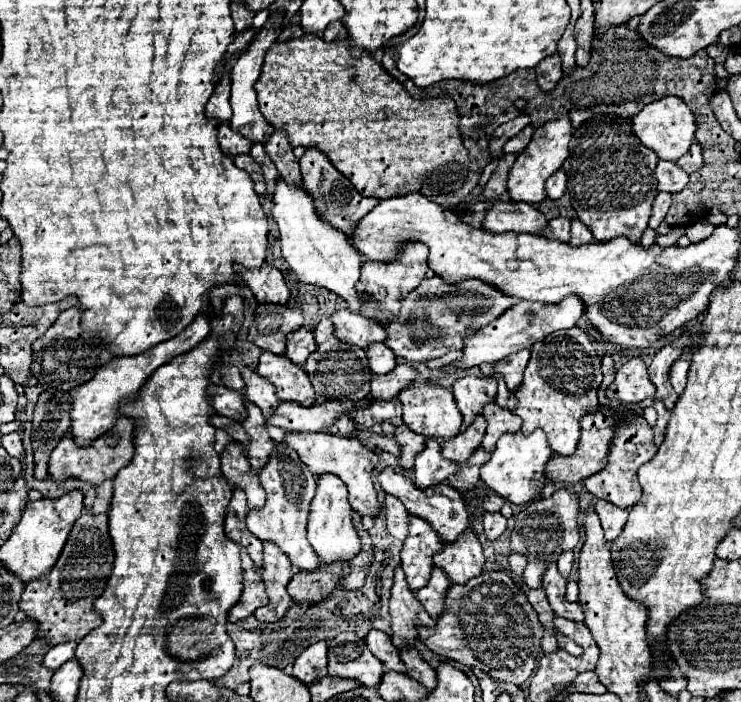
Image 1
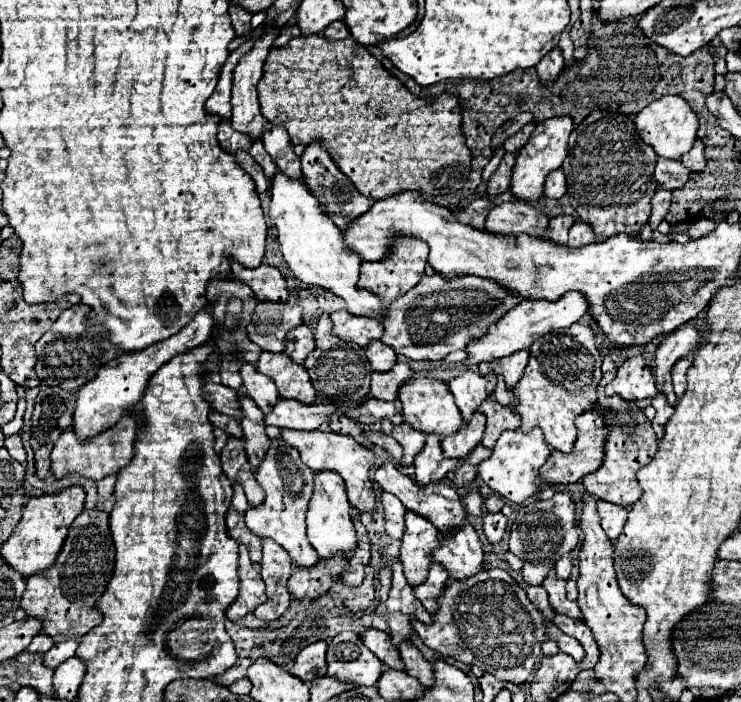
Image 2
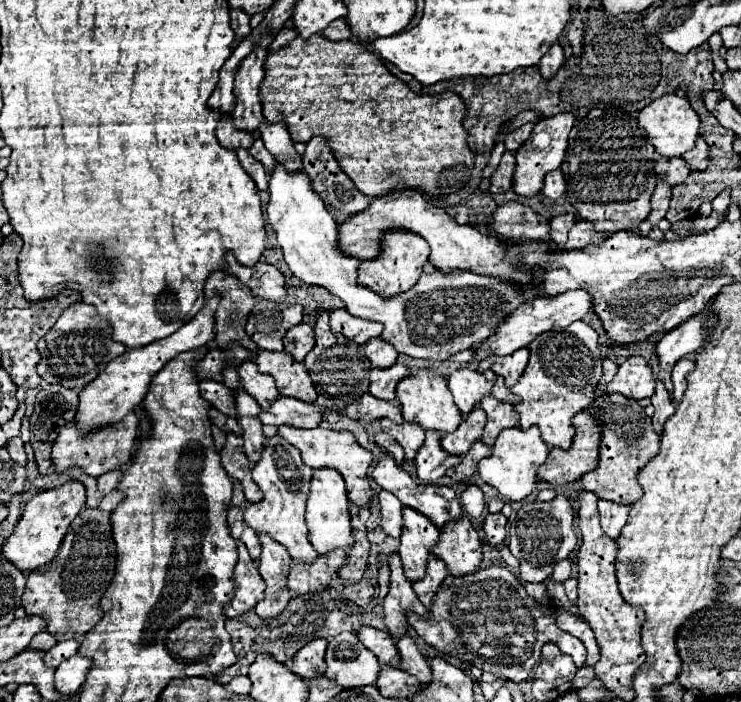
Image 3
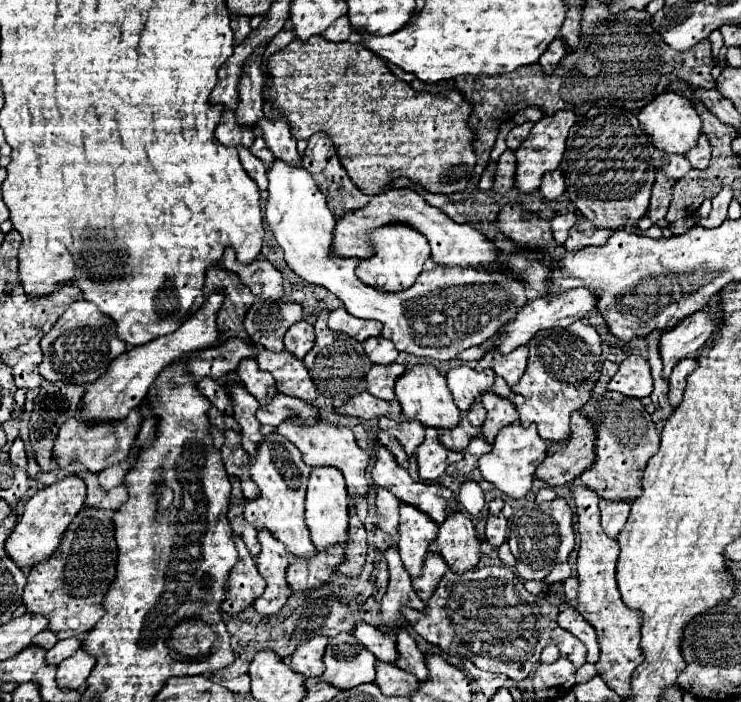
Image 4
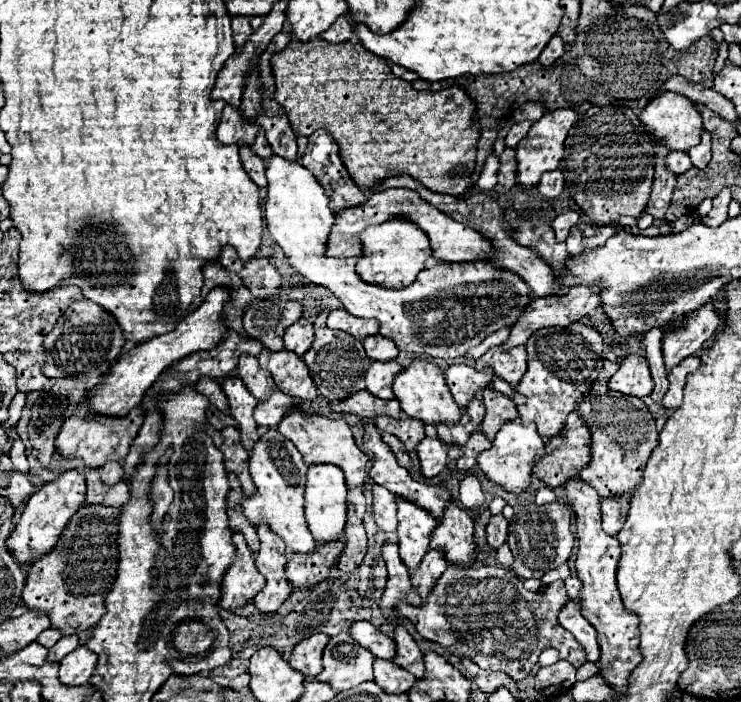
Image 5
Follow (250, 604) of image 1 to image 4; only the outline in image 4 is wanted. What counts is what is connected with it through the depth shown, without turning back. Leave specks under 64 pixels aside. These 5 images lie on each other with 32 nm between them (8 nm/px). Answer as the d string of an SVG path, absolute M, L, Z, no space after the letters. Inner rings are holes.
M234 536L234 544L238 550L238 562L234 564L232 572L228 574L228 592L222 604L222 610L236 616L246 606L254 604L254 600L264 592L266 580L256 570L254 558L248 552L242 536Z

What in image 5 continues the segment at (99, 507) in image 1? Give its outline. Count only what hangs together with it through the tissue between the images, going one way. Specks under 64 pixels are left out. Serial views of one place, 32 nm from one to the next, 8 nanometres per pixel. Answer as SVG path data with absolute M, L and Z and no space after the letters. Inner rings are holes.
M108 462L106 468L100 468L100 478L102 478L102 482L108 484L108 486L120 482L120 476L122 476L122 466L120 466L120 462Z

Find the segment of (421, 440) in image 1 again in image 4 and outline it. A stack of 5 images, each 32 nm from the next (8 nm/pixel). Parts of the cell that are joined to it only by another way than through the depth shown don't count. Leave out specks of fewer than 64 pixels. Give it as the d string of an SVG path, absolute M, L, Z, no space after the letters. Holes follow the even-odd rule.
M380 418L378 426L382 430L386 430L388 434L392 434L406 450L408 456L412 456L412 452L422 444L424 440L424 426L416 424L414 420L402 420L402 422L394 422L390 418Z

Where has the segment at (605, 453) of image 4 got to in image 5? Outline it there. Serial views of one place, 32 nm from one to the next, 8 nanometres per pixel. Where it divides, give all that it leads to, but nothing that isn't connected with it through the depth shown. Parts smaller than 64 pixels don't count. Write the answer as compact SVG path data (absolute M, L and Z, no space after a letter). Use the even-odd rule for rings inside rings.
M604 360L604 368L600 370L598 380L588 390L588 396L576 404L576 414L582 416L584 424L590 430L590 462L584 470L580 470L580 478L596 488L596 492L604 496L630 494L640 478L642 468L648 462L652 450L658 444L658 430L652 412L648 406L634 396L624 396L612 392L606 384L608 378L618 370L618 364Z

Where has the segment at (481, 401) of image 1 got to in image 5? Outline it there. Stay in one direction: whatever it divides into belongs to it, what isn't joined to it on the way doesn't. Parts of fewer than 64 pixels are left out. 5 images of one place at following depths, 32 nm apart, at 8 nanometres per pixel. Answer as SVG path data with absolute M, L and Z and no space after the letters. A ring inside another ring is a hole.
M454 364L446 370L446 382L458 406L466 406L478 390L488 386L492 376L492 370L476 370L466 364Z

